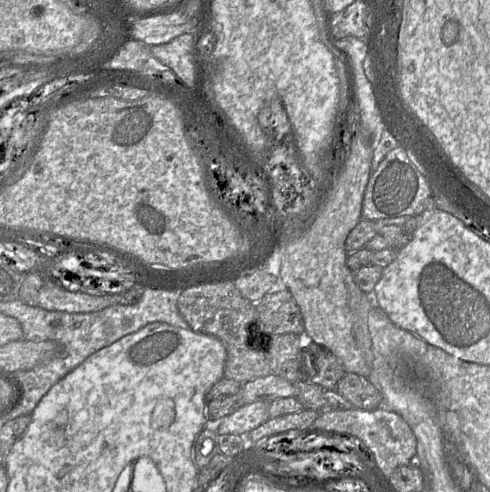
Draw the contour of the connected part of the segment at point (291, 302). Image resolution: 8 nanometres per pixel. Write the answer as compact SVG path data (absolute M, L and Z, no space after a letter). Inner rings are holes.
M288 290L266 293L256 304L259 336L268 342L268 335L304 332L304 321L299 306Z

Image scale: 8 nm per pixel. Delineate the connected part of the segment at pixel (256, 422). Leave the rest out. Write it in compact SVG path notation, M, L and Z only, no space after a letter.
M255 401L241 406L223 418L217 433L248 434L270 418L269 404L270 402Z

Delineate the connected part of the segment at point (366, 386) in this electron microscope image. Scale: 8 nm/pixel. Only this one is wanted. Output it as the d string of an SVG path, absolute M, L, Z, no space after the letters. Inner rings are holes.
M346 373L338 382L335 390L354 408L374 410L382 406L381 393L361 375Z

